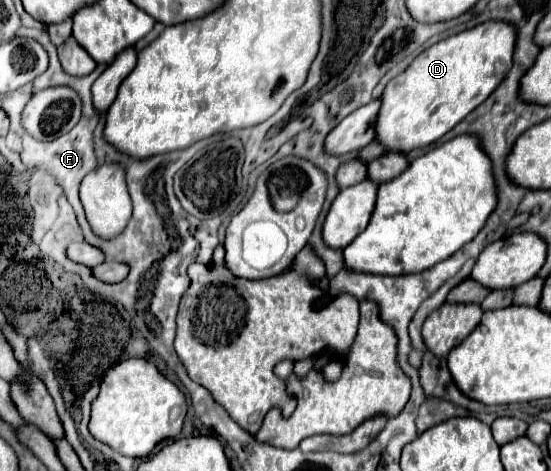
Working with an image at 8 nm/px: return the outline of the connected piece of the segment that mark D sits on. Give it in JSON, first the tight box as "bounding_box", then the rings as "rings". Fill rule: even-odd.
{"bounding_box":[376,21,518,153],"rings":[[[486,21],[468,31],[462,31],[444,41],[438,41],[436,45],[422,51],[404,73],[394,77],[386,85],[382,95],[384,105],[382,105],[382,113],[378,121],[376,139],[384,143],[388,151],[402,151],[402,153],[410,153],[416,147],[426,147],[438,141],[452,127],[456,127],[470,111],[474,111],[482,101],[486,101],[492,95],[492,91],[504,81],[504,77],[512,69],[516,41],[518,41],[518,27],[514,29],[514,23]]]}

